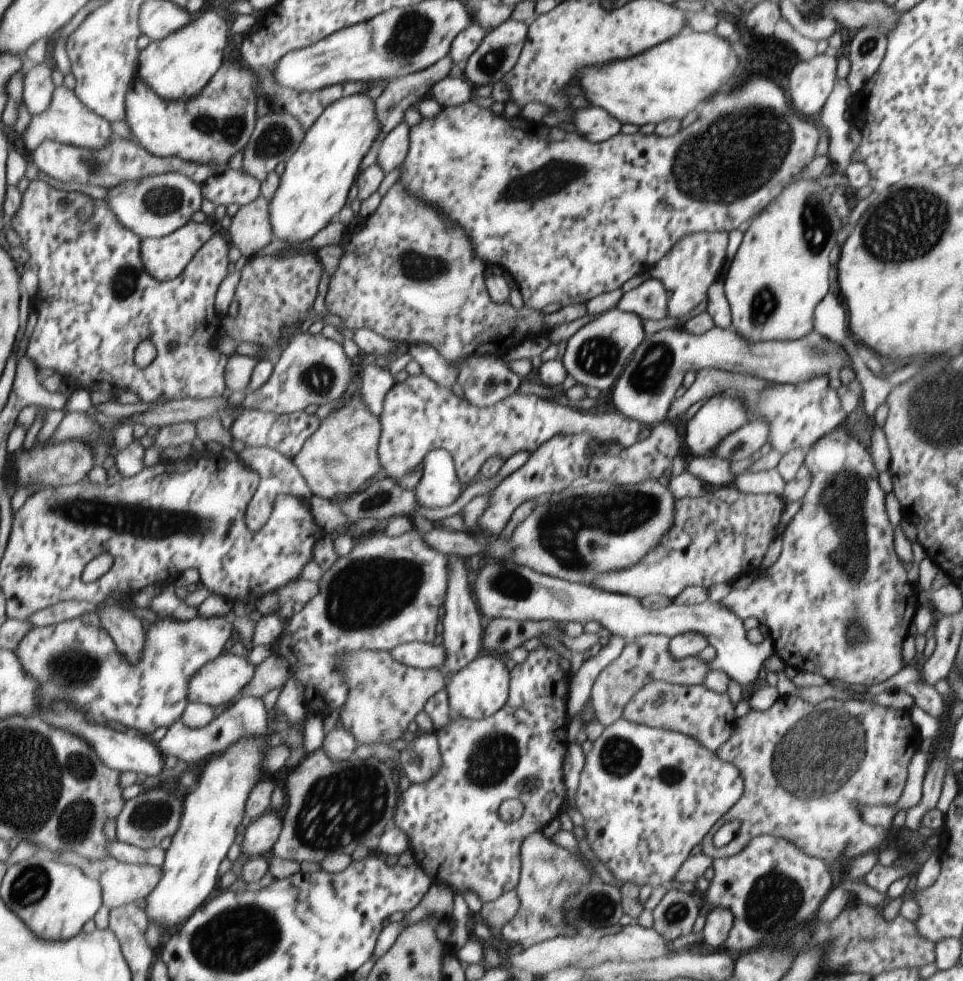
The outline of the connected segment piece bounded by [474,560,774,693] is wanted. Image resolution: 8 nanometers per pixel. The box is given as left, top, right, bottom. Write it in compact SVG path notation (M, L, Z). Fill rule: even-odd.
M488 560L484 564L484 568L477 572L476 584L476 600L480 600L480 608L484 610L484 616L488 618L508 618L522 621L545 621L551 620L557 623L561 622L578 622L578 624L586 624L587 622L600 622L602 628L606 628L614 636L622 636L626 641L633 641L640 636L664 635L670 638L676 634L684 632L698 632L704 634L716 650L717 655L714 660L708 662L712 664L712 670L720 670L726 672L730 679L736 681L743 691L752 693L760 684L758 674L765 660L774 655L774 642L768 634L759 644L752 644L746 638L746 631L742 625L743 620L738 618L734 612L730 612L726 608L726 604L722 606L720 602L706 600L702 604L680 605L674 604L661 610L651 610L642 606L640 601L633 596L623 594L612 594L598 590L590 585L566 582L560 578L552 578L552 576L544 576L538 574L526 566L518 566L512 560Z

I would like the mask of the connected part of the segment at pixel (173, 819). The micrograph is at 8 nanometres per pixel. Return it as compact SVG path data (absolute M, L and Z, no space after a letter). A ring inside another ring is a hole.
M164 788L150 789L150 792L143 790L136 798L127 802L125 810L117 820L118 840L142 849L161 847L166 838L174 836L180 830L182 816L184 816L184 798Z

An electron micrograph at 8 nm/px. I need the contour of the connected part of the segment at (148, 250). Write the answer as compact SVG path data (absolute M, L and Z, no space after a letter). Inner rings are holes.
M194 221L170 236L145 238L143 258L148 272L161 281L180 278L212 238L214 226Z

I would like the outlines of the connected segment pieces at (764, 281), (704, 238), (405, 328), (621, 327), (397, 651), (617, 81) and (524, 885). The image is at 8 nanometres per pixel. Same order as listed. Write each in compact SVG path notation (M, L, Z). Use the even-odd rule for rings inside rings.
M823 173L814 179L806 179L805 177L799 177L798 180L794 180L794 184L788 184L788 188L784 188L779 199L771 205L768 204L766 208L759 215L756 215L748 230L743 234L742 242L738 247L736 255L730 264L728 274L726 274L724 281L724 292L726 300L731 310L733 329L746 340L746 342L766 342L766 340L798 340L803 336L812 332L812 320L814 320L814 308L816 304L828 294L828 286L830 286L830 252L832 248L836 246L836 234L838 234L838 228L840 228L840 218L836 214L836 210L832 208L830 204L830 194L826 192L824 186L818 186L814 180L820 180L821 177L828 176Z
M726 231L702 232L684 236L659 263L648 270L648 274L660 280L664 284L666 292L669 293L666 316L684 318L698 304L705 304L706 292L708 292L710 284L716 282L716 278L724 266L726 246L728 246Z
M398 179L381 198L376 211L364 217L358 232L351 232L347 228L344 238L338 244L343 249L343 257L331 281L326 306L329 313L344 320L348 330L369 328L396 343L428 344L444 360L453 361L470 355L490 354L490 348L500 350L500 346L504 346L504 328L506 336L512 338L514 334L516 340L526 340L538 330L570 324L587 315L587 304L564 305L562 310L550 314L543 314L526 306L516 309L510 302L496 304L490 292L486 292L482 278L483 258L474 250L468 232L460 228L460 224L448 220L438 208L438 204L428 204L426 200L418 200L416 196L412 196L412 192L408 192L408 188L400 184Z
M618 308L609 309L568 339L563 360L559 364L560 370L575 378L577 384L598 388L604 393L604 390L612 388L612 384L619 380L618 376L623 374L628 358L631 358L644 339L642 320L638 314L628 314Z
M414 641L400 644L390 652L392 658L400 664L419 669L437 668L443 670L444 662L446 662L446 648L443 643Z
M687 27L671 39L622 62L584 68L578 82L590 104L612 112L622 123L640 127L668 119L684 120L704 98L714 96L720 84L724 88L730 82L738 82L742 76L738 74L738 66L740 60L726 38L720 38L715 31L699 33Z
M537 831L523 844L522 879L516 889L520 908L514 920L510 920L502 928L501 936L511 945L520 944L526 949L558 936L570 937L580 934L576 932L576 928L566 924L564 904L568 904L568 897L574 897L574 892L578 892L590 880L594 880L592 872L576 856L576 852L554 844L542 832Z

